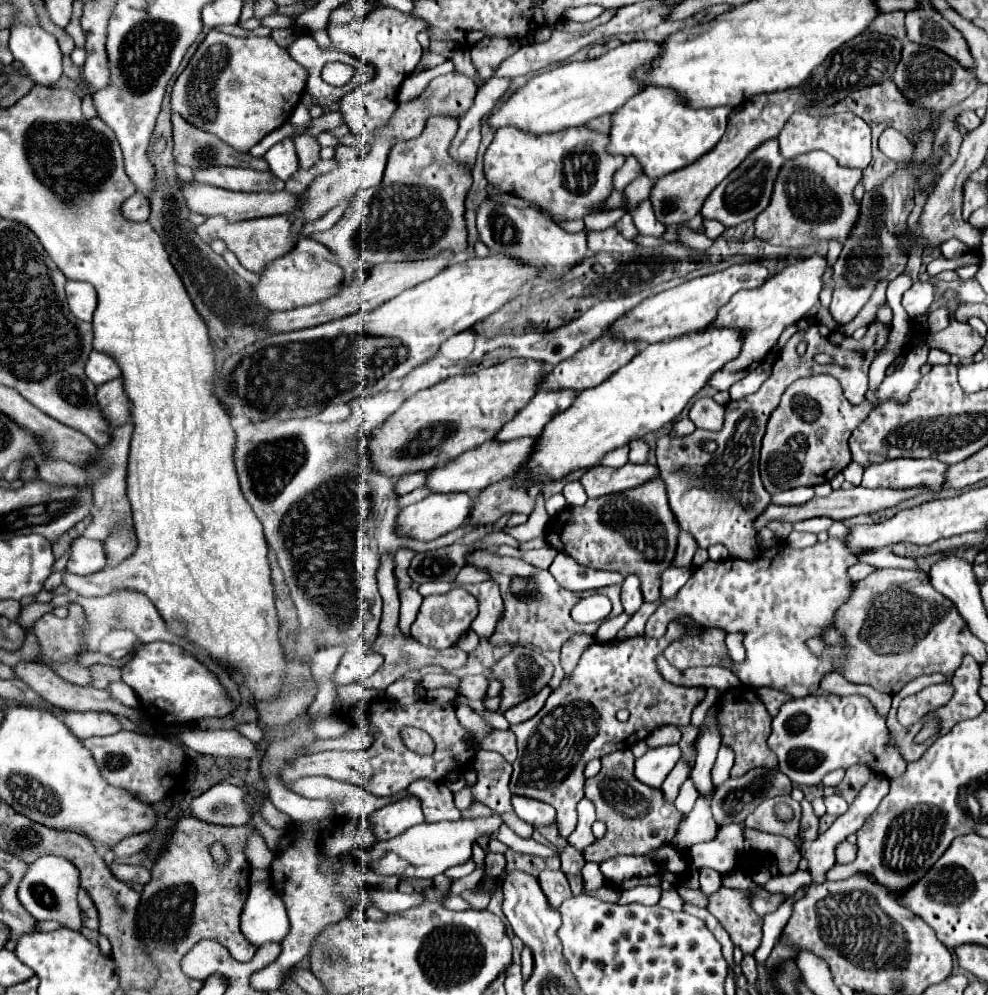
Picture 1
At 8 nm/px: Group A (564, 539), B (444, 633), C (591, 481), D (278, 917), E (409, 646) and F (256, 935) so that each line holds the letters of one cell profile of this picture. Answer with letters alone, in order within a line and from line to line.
A
B
C
D F
E

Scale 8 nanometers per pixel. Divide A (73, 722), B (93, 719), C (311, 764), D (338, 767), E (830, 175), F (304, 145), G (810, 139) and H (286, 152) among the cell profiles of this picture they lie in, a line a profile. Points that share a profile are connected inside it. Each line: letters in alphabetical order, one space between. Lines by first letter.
A B
C D
E
F
G
H

